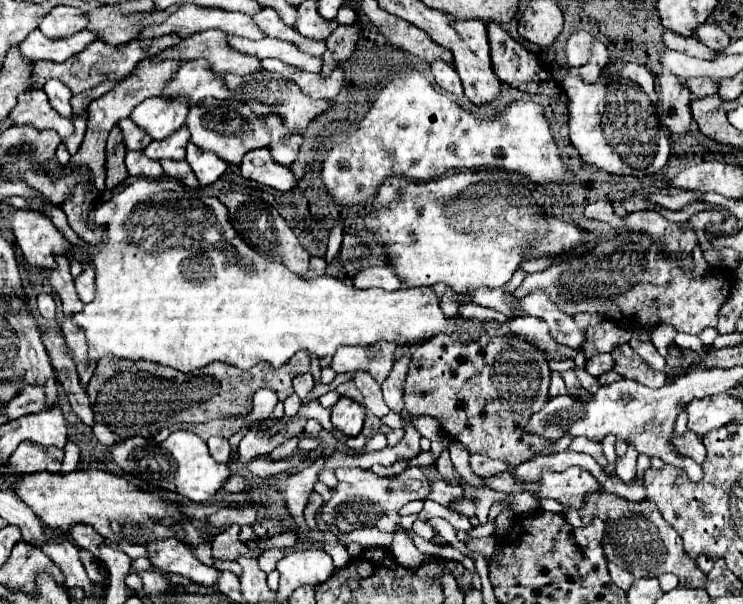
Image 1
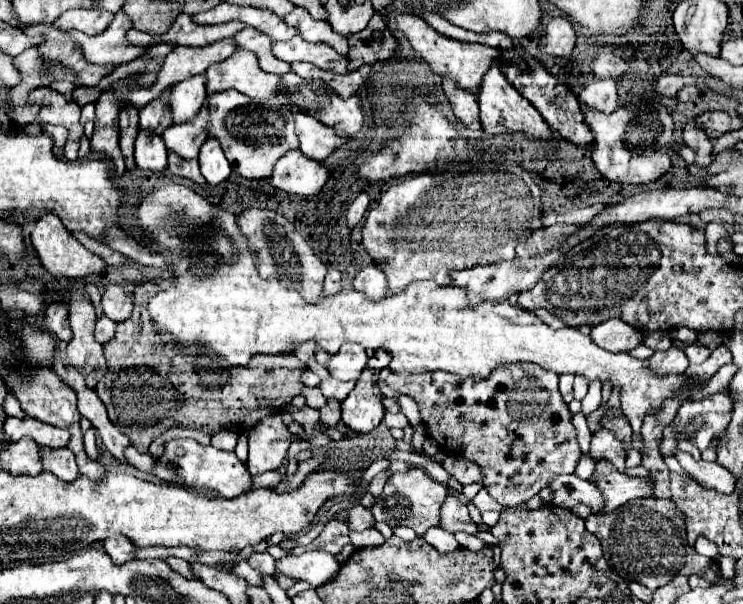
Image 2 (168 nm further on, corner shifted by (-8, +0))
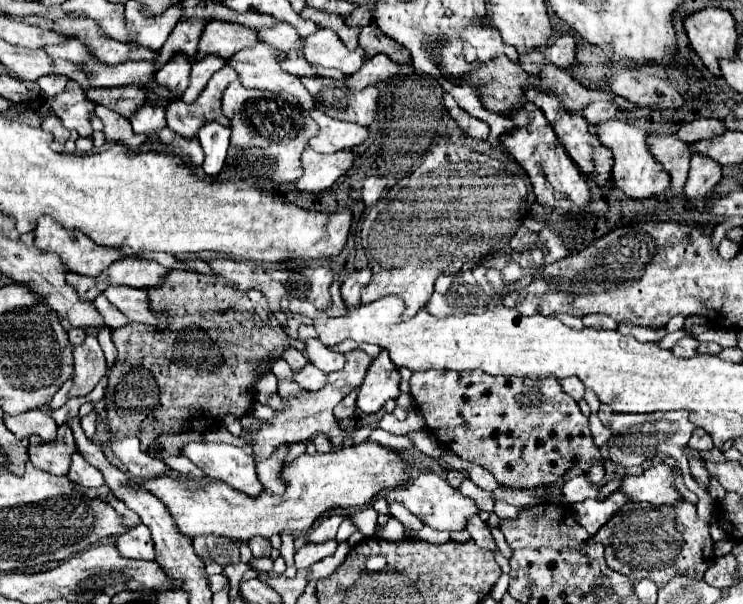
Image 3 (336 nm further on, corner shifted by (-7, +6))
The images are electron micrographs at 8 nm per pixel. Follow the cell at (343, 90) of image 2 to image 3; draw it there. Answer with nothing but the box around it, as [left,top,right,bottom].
[344,55,398,89]

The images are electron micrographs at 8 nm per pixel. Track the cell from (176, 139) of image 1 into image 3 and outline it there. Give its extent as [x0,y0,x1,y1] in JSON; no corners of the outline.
[166,67,236,139]

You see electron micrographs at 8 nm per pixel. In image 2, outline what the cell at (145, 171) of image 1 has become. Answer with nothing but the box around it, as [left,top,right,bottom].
[135,131,167,171]

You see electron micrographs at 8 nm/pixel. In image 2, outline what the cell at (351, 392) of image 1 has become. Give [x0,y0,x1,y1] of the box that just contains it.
[319,377,355,401]

